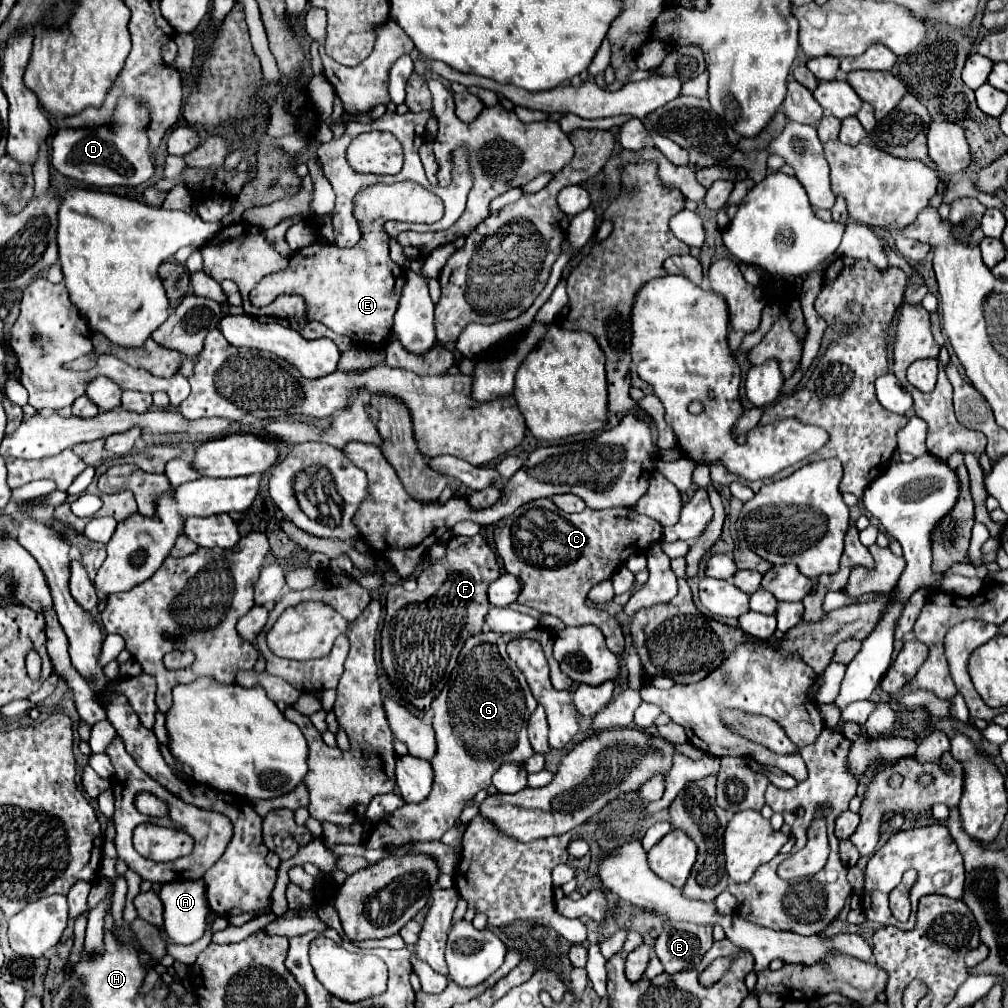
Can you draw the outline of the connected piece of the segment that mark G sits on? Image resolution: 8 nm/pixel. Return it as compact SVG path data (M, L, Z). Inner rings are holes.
M482 631L470 637L460 653L458 669L450 677L450 685L434 699L434 731L438 751L434 755L434 787L426 801L416 805L402 805L384 817L380 831L372 831L366 847L386 849L412 841L440 839L450 827L460 821L462 803L476 797L478 791L492 785L492 775L502 763L524 763L534 755L526 735L528 715L536 709L536 699L522 681L522 673L510 663L506 645L510 635Z

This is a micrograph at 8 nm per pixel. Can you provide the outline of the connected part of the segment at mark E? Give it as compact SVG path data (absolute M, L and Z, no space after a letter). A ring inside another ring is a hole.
M402 181L392 185L370 185L356 195L354 215L362 227L362 239L350 249L338 249L334 245L314 243L296 251L290 257L290 267L280 273L264 277L250 293L250 301L256 307L272 303L280 293L296 293L306 299L306 313L310 321L318 321L336 333L370 339L386 339L392 329L392 317L398 309L400 293L404 287L404 271L392 263L388 255L388 235L382 225L390 219L402 217L403 222L434 223L444 215L444 203L438 195L424 189L414 181Z

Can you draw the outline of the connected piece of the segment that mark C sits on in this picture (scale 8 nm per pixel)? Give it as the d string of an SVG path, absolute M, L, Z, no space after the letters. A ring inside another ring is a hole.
M534 499L502 519L496 525L494 539L504 571L522 581L516 601L542 613L556 615L572 627L586 623L596 625L604 633L608 649L622 657L630 669L628 687L640 689L644 685L644 673L638 655L628 655L624 651L624 635L618 621L610 613L590 607L586 595L600 581L612 579L630 553L646 553L658 543L662 539L662 529L658 521L630 507L612 507L604 511L586 507L582 513L564 513L552 499Z

